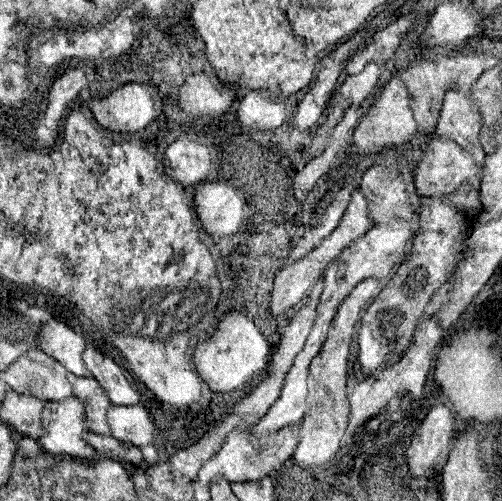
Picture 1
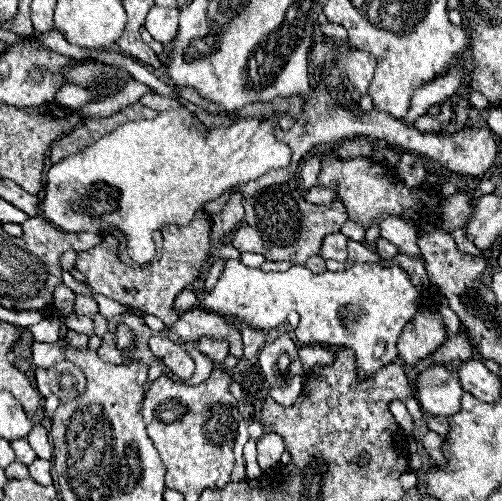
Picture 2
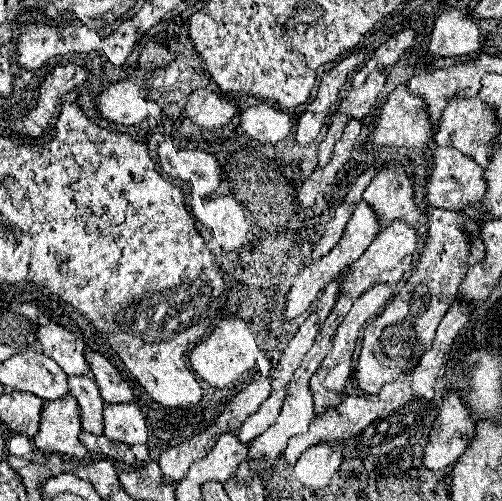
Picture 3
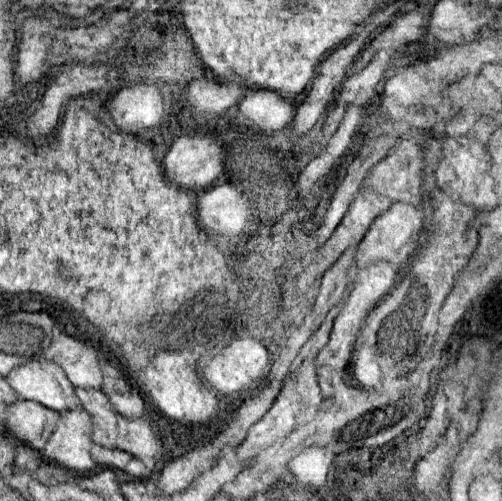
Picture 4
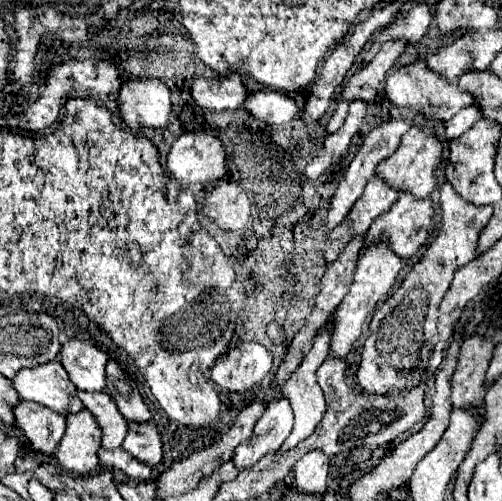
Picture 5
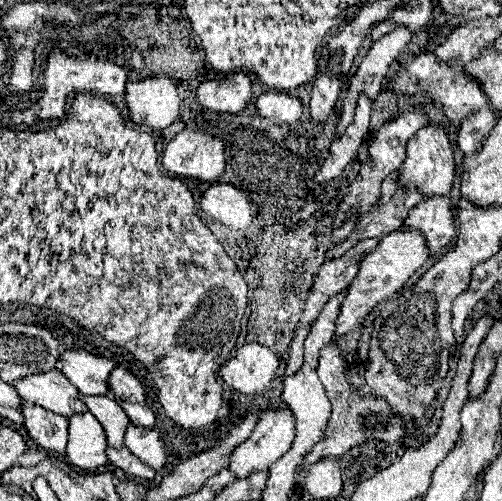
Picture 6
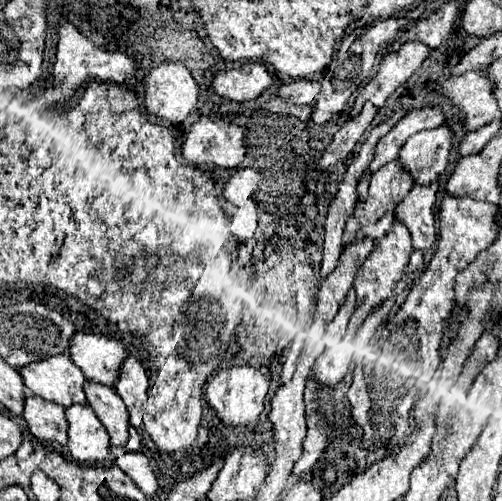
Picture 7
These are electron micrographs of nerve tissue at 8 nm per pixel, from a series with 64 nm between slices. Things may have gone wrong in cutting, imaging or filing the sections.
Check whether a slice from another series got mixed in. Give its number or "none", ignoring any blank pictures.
2

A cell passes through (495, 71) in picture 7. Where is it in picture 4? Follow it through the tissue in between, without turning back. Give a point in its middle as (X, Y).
(478, 112)

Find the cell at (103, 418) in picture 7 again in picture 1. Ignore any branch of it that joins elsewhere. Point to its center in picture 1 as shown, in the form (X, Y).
(84, 389)

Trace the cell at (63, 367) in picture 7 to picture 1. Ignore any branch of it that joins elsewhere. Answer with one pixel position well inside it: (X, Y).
(33, 375)

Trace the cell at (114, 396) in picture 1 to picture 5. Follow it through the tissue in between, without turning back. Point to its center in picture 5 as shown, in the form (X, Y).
(123, 391)

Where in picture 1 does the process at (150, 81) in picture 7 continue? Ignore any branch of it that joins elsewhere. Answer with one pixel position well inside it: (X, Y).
(126, 110)

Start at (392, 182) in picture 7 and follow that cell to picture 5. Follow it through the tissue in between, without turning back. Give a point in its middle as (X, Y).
(376, 198)

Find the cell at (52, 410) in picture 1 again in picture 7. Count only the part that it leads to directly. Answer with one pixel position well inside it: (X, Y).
(87, 440)

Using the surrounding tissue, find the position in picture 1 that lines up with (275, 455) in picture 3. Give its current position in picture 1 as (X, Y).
(284, 457)

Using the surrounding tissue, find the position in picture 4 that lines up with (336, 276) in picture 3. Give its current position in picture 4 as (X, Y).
(332, 267)

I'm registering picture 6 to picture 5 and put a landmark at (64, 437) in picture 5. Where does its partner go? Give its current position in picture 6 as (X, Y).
(65, 434)

